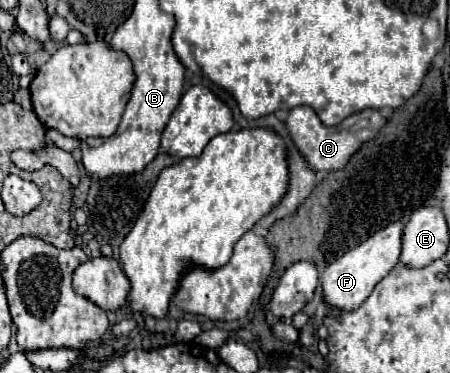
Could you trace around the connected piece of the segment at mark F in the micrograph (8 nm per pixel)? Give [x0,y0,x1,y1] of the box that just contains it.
[321,222,403,312]

